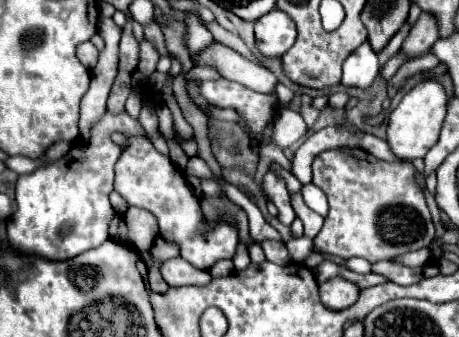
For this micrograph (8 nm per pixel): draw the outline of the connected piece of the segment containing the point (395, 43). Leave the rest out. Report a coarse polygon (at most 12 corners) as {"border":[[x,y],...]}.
{"border":[[406,24],[392,36],[380,52],[380,64],[384,66],[392,54],[402,48],[404,38],[412,26]]}

